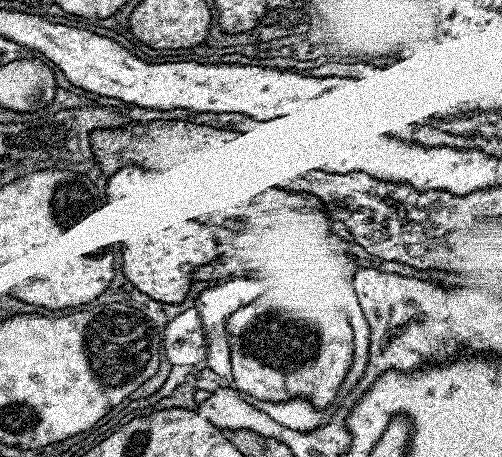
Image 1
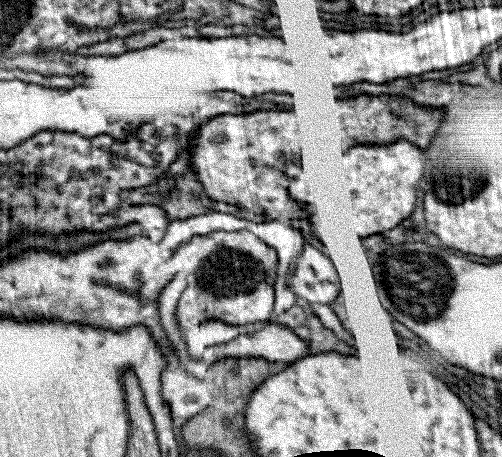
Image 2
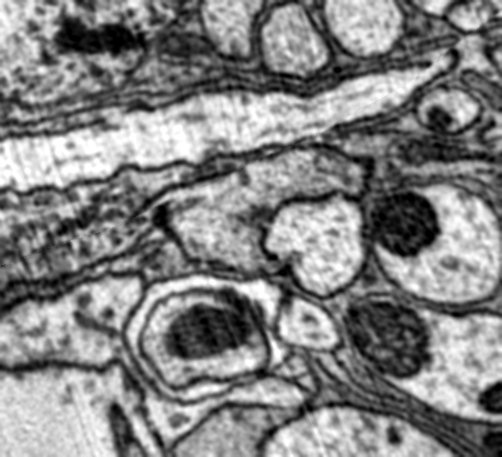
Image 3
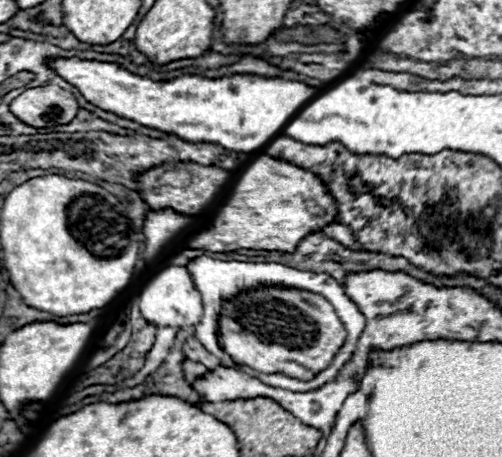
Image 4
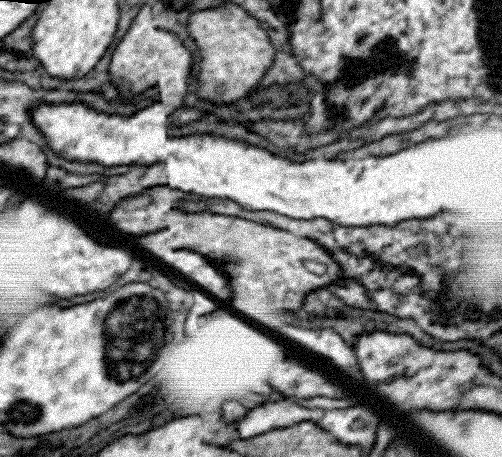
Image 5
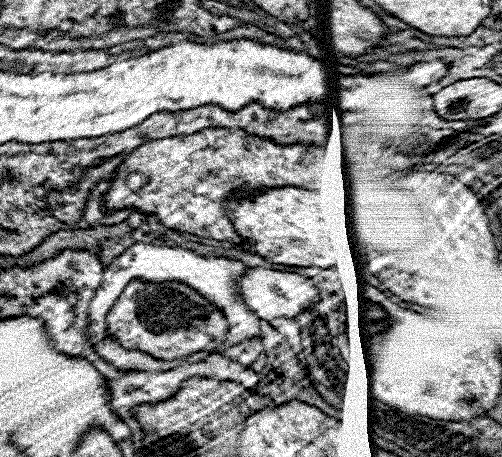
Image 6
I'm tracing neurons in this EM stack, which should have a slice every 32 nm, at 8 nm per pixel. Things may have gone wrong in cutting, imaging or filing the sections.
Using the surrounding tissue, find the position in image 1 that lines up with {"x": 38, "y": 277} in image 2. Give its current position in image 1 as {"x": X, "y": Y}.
{"x": 468, "y": 320}

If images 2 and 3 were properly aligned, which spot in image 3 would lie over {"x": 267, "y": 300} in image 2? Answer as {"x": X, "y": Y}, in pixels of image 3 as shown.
{"x": 262, "y": 352}

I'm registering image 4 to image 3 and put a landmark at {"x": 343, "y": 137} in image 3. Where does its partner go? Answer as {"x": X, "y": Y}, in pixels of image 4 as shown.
{"x": 153, "y": 144}

